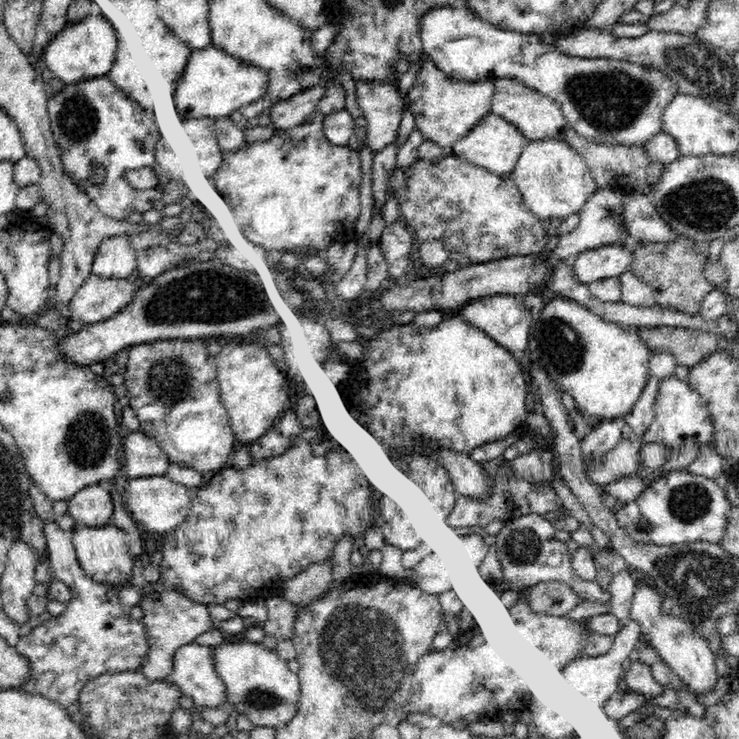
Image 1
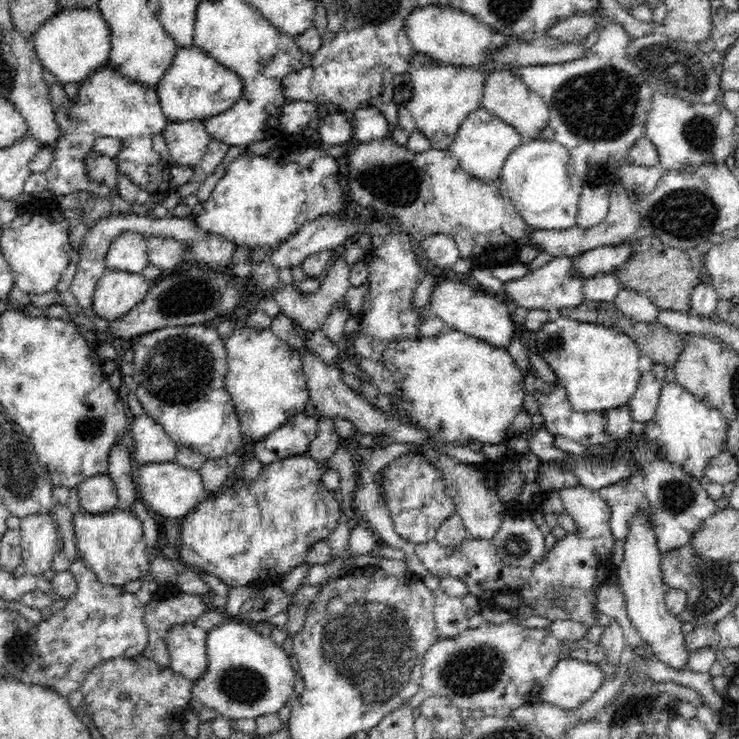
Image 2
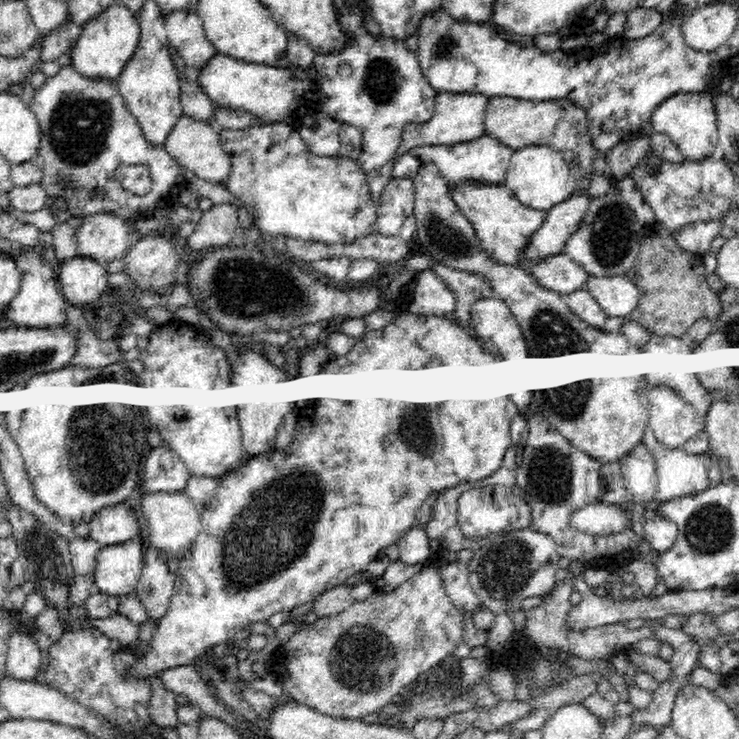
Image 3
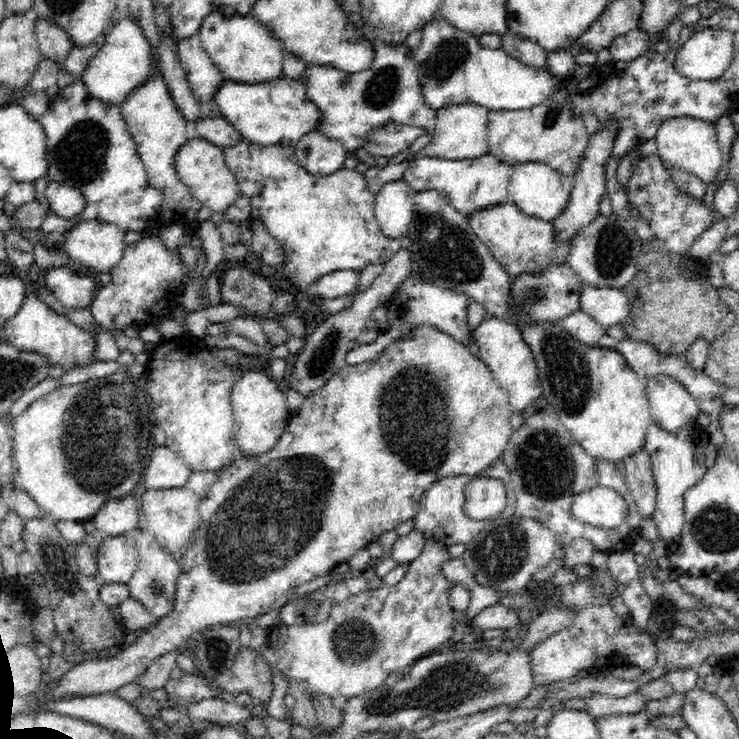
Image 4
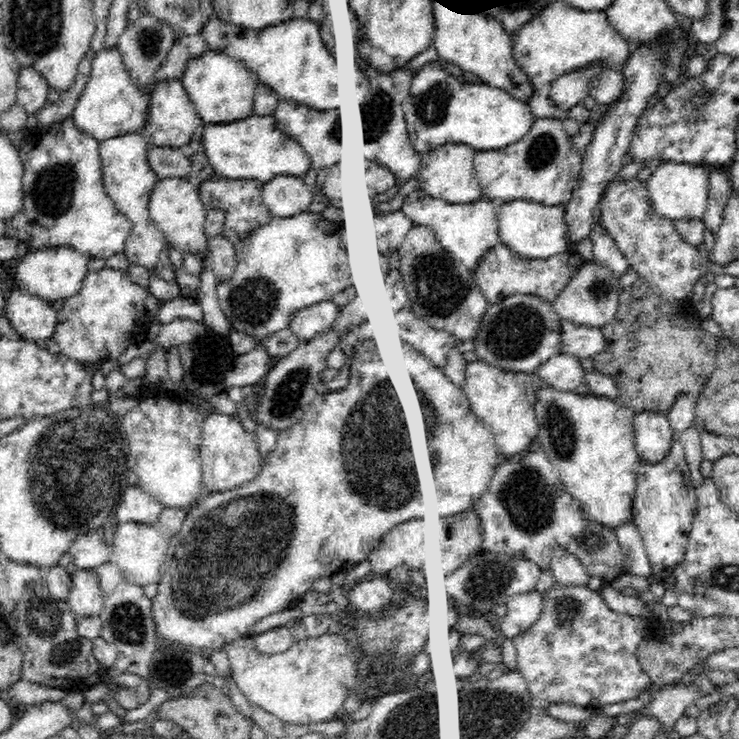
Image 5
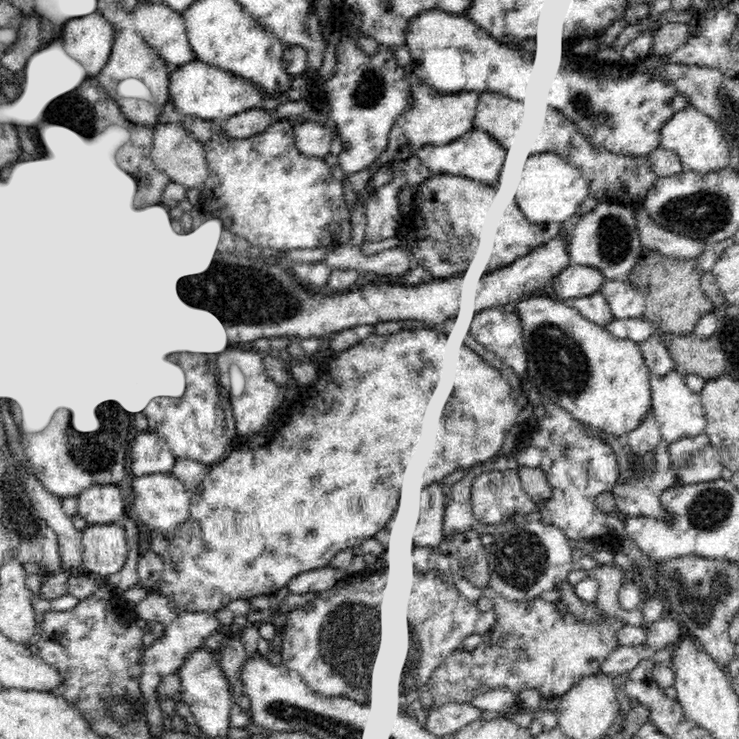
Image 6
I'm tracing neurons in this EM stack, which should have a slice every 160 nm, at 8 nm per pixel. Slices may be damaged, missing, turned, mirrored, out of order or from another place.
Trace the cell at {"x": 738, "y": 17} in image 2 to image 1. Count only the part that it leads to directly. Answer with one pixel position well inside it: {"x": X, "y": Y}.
{"x": 730, "y": 25}

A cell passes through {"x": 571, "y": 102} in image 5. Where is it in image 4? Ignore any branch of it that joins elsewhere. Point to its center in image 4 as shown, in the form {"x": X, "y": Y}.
{"x": 624, "y": 13}

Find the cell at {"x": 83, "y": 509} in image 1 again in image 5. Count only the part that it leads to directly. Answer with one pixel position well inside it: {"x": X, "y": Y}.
{"x": 90, "y": 551}

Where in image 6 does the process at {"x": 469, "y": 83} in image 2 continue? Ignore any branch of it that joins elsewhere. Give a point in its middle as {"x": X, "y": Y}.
{"x": 436, "y": 119}

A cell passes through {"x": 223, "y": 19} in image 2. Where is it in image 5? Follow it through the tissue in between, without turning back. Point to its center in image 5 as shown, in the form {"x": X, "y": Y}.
{"x": 222, "y": 89}

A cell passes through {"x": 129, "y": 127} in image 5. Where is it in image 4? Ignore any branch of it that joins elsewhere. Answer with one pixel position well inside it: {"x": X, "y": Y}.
{"x": 125, "y": 62}

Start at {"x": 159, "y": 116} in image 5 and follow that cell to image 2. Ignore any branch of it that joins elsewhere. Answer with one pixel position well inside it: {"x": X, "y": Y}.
{"x": 177, "y": 9}

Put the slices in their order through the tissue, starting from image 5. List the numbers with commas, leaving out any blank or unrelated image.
5, 4, 3, 6, 1, 2

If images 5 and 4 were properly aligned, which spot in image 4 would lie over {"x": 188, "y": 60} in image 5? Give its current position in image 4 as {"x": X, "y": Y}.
{"x": 213, "y": 29}

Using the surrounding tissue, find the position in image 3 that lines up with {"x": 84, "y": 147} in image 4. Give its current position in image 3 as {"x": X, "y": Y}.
{"x": 83, "y": 136}

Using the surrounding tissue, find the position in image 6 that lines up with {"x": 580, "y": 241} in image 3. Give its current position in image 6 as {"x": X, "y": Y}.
{"x": 586, "y": 253}

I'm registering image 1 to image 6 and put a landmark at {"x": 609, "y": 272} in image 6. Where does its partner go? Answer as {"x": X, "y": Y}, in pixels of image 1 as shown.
{"x": 617, "y": 263}

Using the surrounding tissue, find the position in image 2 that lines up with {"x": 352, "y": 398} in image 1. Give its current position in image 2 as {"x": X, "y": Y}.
{"x": 343, "y": 404}

